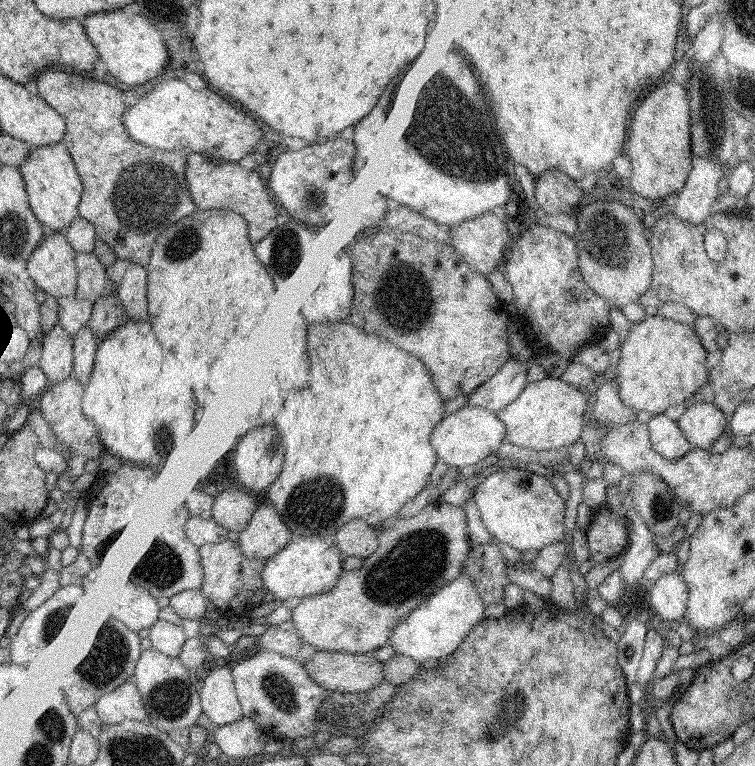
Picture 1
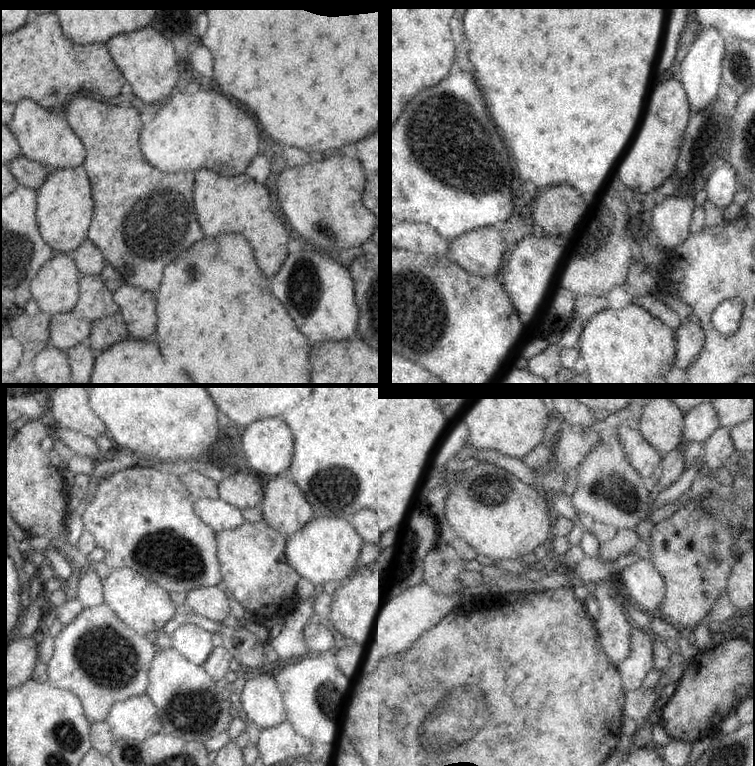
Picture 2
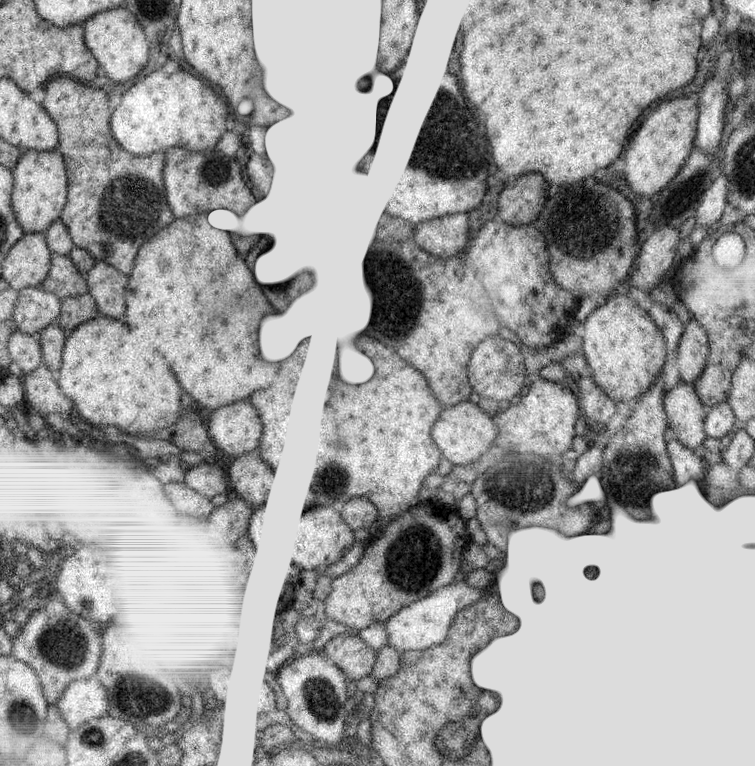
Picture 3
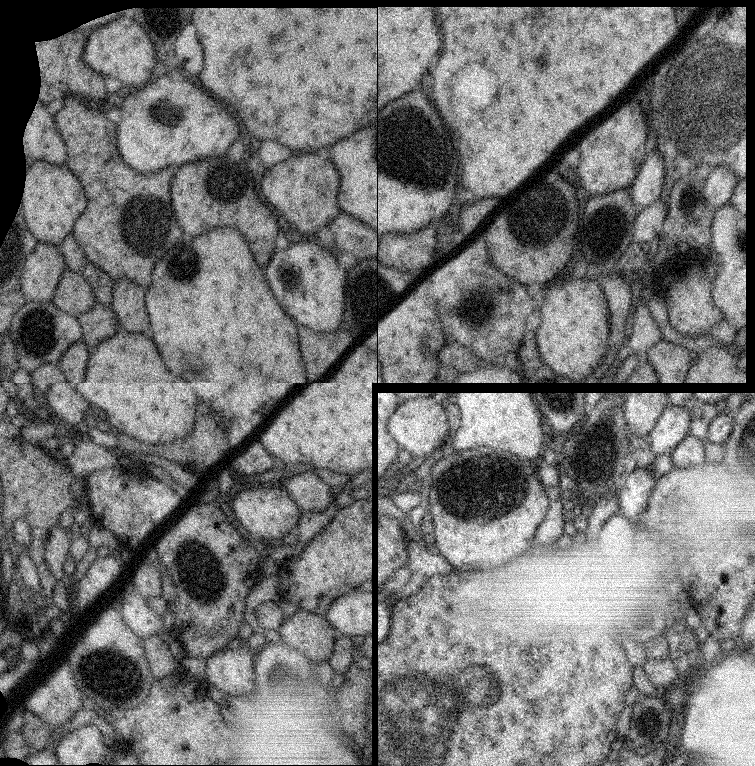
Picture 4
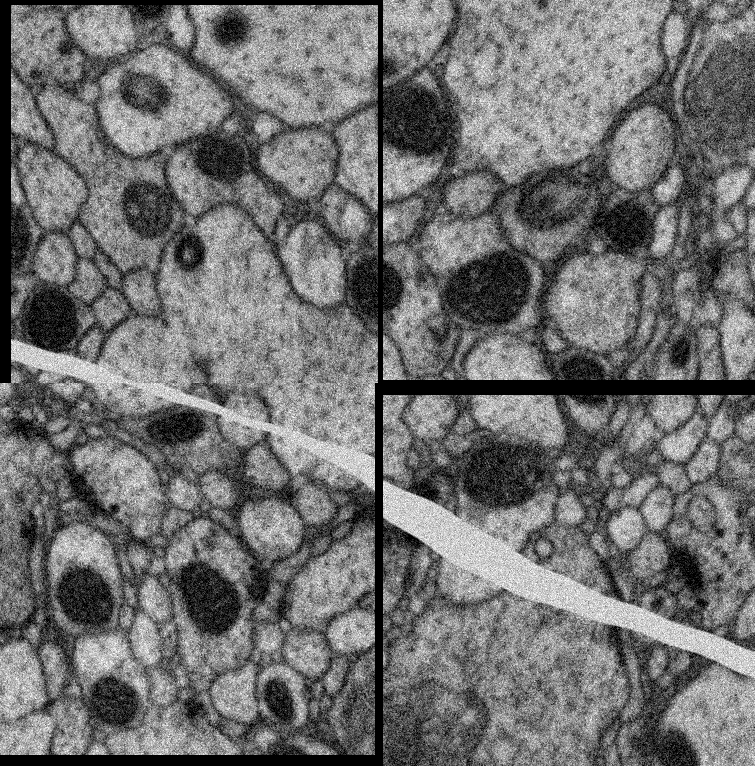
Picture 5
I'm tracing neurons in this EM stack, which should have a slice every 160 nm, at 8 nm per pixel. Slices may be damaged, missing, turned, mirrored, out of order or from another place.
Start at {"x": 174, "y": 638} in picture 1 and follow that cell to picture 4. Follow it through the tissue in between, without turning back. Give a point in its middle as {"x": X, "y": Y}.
{"x": 139, "y": 617}

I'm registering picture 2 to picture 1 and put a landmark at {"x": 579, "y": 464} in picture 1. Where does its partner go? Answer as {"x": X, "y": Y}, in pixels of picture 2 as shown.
{"x": 547, "y": 467}

